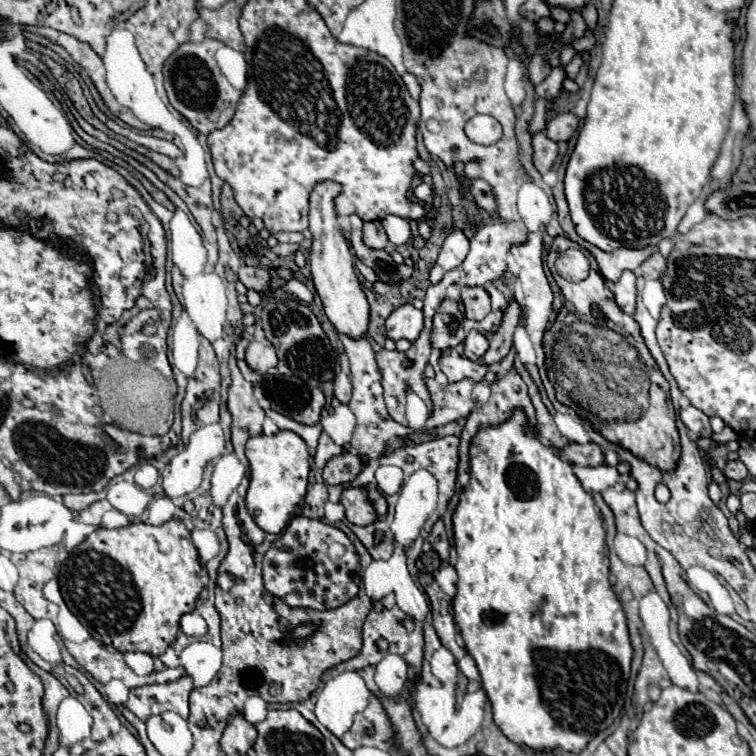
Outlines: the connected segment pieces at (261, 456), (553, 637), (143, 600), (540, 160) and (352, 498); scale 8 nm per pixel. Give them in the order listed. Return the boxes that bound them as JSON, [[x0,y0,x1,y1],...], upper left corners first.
[[246,431,310,535],[452,411,632,753],[60,519,204,657],[532,133,558,173],[342,487,376,525]]

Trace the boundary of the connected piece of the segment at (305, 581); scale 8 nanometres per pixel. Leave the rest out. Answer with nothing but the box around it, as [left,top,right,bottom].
[264,515,360,609]

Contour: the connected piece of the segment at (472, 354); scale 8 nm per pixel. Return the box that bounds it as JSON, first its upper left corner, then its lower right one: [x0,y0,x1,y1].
[464,329,488,361]

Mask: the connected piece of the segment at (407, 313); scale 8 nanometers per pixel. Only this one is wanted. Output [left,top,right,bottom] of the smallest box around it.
[386,303,422,341]

